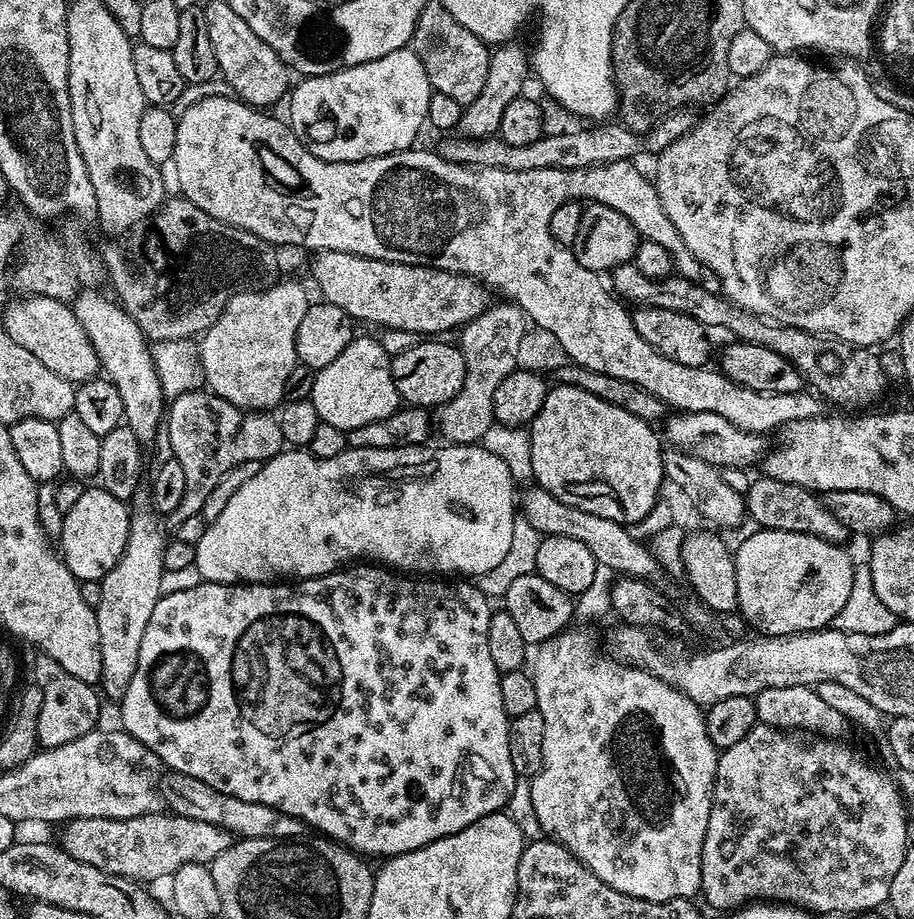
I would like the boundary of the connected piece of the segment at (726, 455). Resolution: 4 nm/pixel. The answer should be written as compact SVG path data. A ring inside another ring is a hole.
M676 412L669 415L663 421L662 436L671 447L682 450L686 454L690 454L694 458L702 458L702 462L710 462L710 466L715 468L746 468L755 469L763 461L764 457L770 451L769 437L763 432L747 432L738 426L734 426L734 422L726 422L726 418L722 418L722 414L710 414L709 412Z

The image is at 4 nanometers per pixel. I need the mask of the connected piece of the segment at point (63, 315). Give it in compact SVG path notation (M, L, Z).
M24 296L16 298L4 312L2 327L10 334L18 346L26 346L38 362L54 370L58 378L66 378L74 386L79 386L85 380L93 379L101 371L100 359L86 338L86 330L82 330L82 322L78 322L71 303L45 296Z

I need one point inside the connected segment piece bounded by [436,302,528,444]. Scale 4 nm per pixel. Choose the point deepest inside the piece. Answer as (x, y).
(489, 342)

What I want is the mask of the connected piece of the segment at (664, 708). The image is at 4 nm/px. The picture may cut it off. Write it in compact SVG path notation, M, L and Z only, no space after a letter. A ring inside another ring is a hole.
M572 626L558 633L554 638L538 645L534 659L530 664L530 675L534 690L538 690L536 711L542 714L542 723L546 725L542 741L542 766L538 775L531 777L534 811L545 837L556 840L570 850L578 862L582 862L606 886L614 886L622 894L642 898L650 902L667 900L686 900L695 897L702 882L702 842L706 838L706 822L710 822L712 805L712 787L716 781L716 762L718 750L710 742L706 730L705 713L701 705L695 704L686 694L679 692L673 684L667 684L662 678L650 674L645 668L634 668L631 664L621 664L611 658L596 653L592 645L592 636Z

